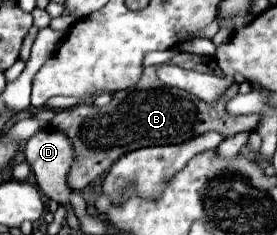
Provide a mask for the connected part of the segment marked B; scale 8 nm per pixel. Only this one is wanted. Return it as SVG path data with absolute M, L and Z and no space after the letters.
M156 66L144 68L140 82L128 90L112 94L112 102L104 108L98 108L96 104L78 104L74 108L60 110L52 118L52 128L64 130L68 138L72 138L72 146L76 146L76 162L72 164L72 170L68 174L68 186L72 186L72 190L84 190L120 156L132 150L158 144L180 144L210 130L216 130L230 138L238 132L256 128L258 114L232 116L226 112L226 100L232 100L238 94L238 83L234 82L228 88L226 96L218 104L204 104L188 92L162 86L156 70Z

